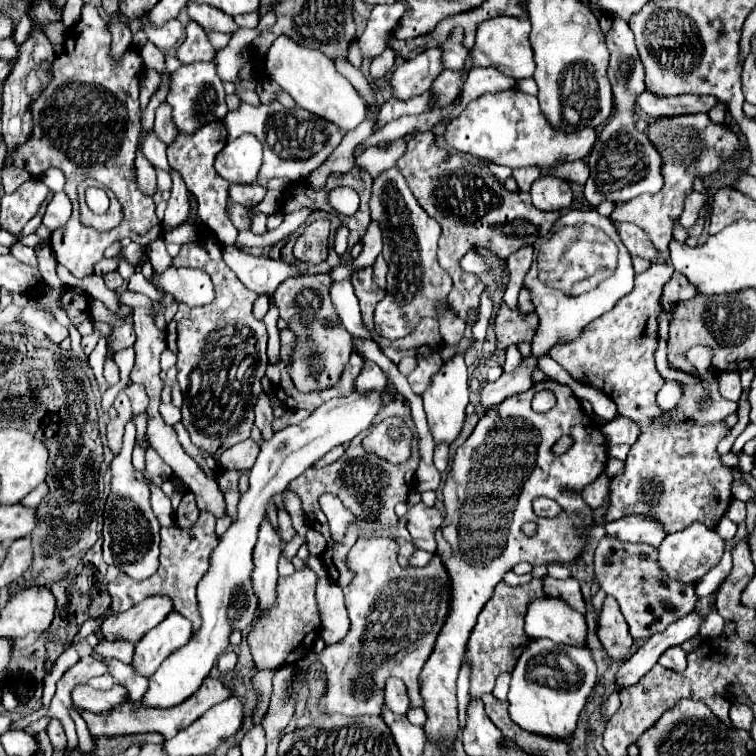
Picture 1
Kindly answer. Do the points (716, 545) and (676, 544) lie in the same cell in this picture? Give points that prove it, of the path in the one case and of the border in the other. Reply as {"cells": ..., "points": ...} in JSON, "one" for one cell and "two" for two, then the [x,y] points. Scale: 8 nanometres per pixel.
{"cells":"one","points":[[697,546]]}

